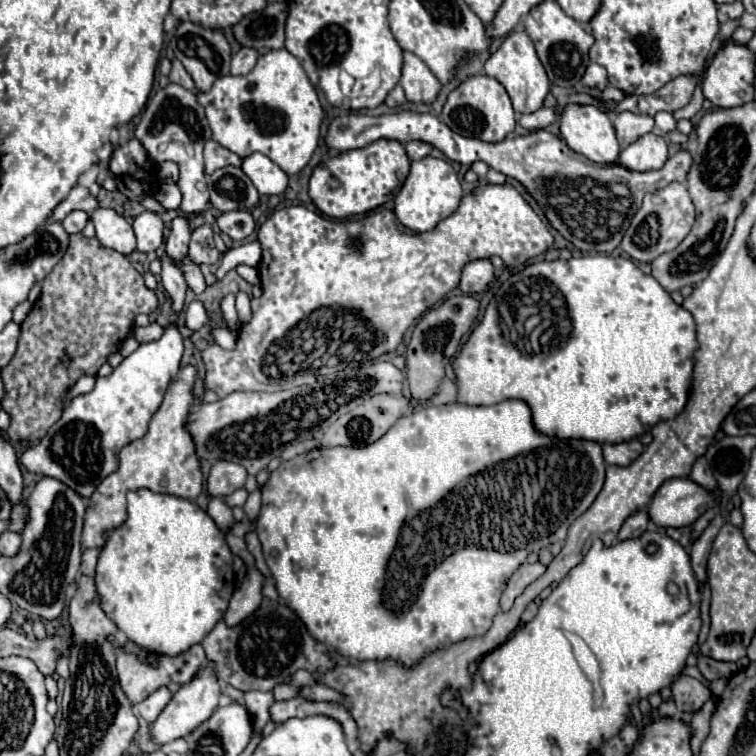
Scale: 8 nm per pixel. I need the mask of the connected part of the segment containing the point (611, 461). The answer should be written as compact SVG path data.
M630 439L622 443L604 443L602 449L608 465L630 465L642 453L644 447L638 439Z

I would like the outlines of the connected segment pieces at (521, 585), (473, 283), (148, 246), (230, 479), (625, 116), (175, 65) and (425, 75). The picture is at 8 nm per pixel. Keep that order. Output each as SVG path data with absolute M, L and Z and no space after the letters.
M522 563L522 565L514 571L514 575L510 577L508 587L506 587L506 591L504 591L502 599L500 599L502 611L508 611L508 609L512 607L512 603L514 603L514 599L516 599L534 579L538 579L544 571L546 571L546 567L544 567L542 563Z
M476 259L476 261L470 261L462 269L460 289L464 293L468 293L468 295L482 293L492 279L494 279L494 267L492 267L492 263L488 259Z
M152 211L140 213L134 219L132 227L134 227L134 233L136 233L136 241L138 241L136 249L138 251L150 253L150 251L158 251L164 245L164 235L162 235L164 225L162 225L162 221L158 219L156 213L152 213Z
M218 461L212 465L206 487L212 497L226 497L232 495L236 489L244 487L246 481L246 469L238 463L226 463Z
M624 111L616 115L614 129L616 129L620 149L624 149L630 143L634 143L640 135L650 133L654 129L654 119L648 115L634 115L630 111Z
M172 61L172 71L170 71L170 81L172 83L178 83L178 85L182 85L182 87L186 87L186 89L190 89L190 91L194 91L194 83L192 83L192 79L190 79L190 75L186 73L186 69L184 69L184 65L180 63L180 61Z
M404 51L400 85L404 87L406 99L416 103L432 103L442 87L430 67L410 51Z

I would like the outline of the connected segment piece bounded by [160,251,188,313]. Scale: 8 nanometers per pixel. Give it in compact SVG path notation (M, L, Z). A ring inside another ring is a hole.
M166 251L160 253L160 263L162 263L162 283L164 283L164 287L166 287L166 291L168 291L170 299L172 299L172 309L176 313L180 313L182 311L182 305L184 305L184 295L186 295L188 285L184 281L184 275L180 271L180 265L174 263L166 255Z

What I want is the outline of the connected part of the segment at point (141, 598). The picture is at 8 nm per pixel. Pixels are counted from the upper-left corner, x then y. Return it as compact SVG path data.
M138 489L138 491L130 491L128 493L128 519L114 531L106 533L106 545L100 553L98 565L96 565L96 587L98 587L98 595L102 597L102 609L106 611L106 615L118 625L118 629L136 645L144 647L146 651L152 653L164 653L164 655L178 655L184 653L186 649L190 649L194 643L200 643L206 633L212 631L212 627L224 617L224 611L228 607L228 601L232 597L234 591L234 573L232 573L232 553L224 541L224 533L218 529L218 525L212 521L212 517L202 511L196 503L190 503L188 499L182 497L174 497L174 495L162 495L162 493L154 493L150 489Z

